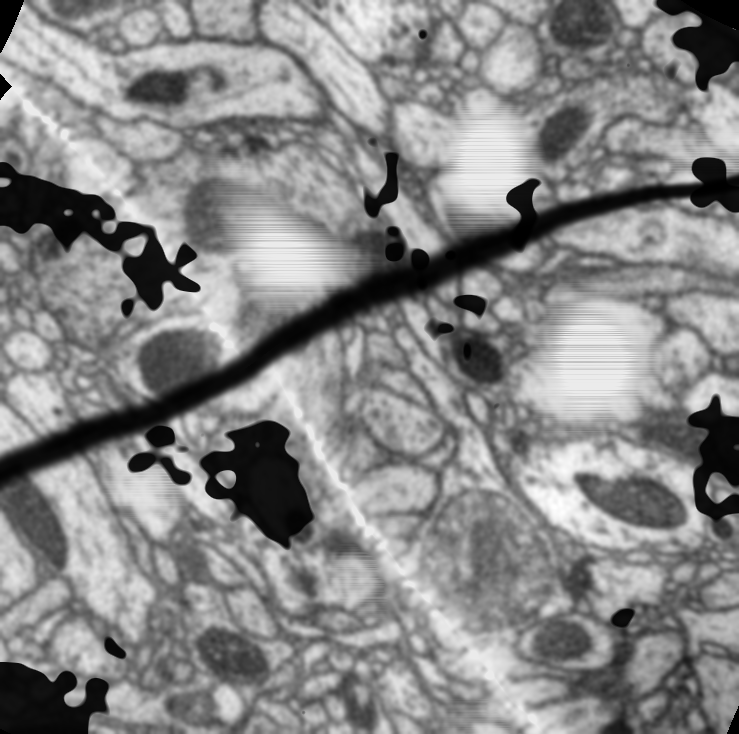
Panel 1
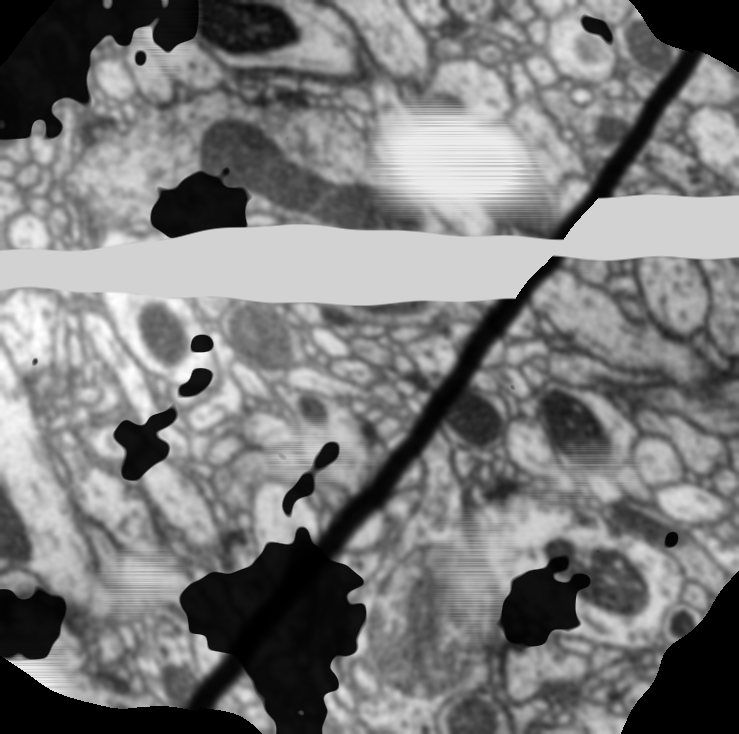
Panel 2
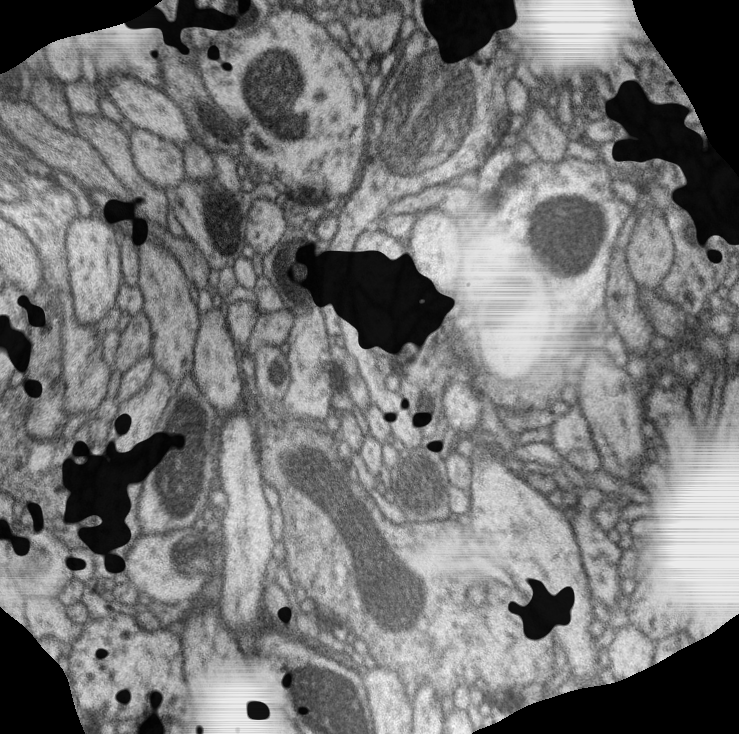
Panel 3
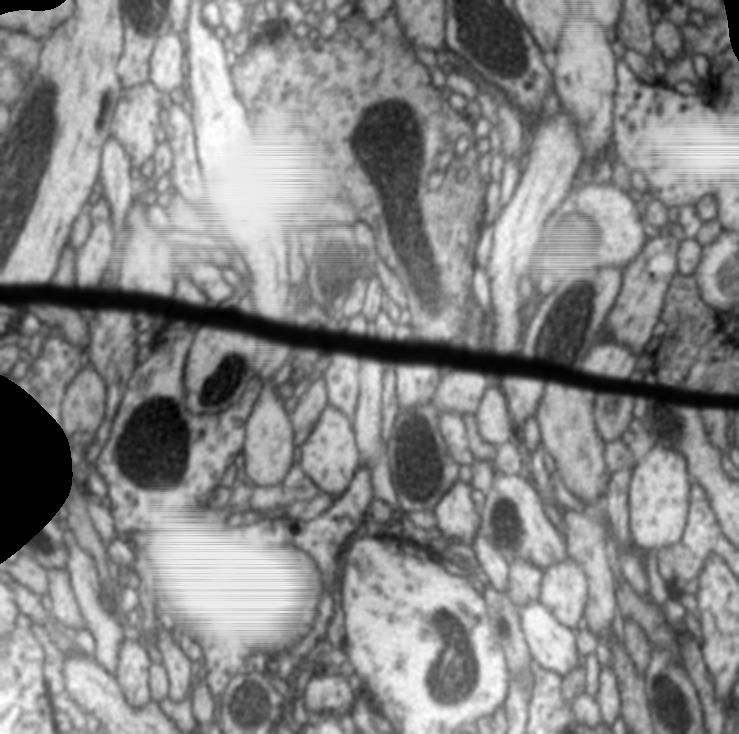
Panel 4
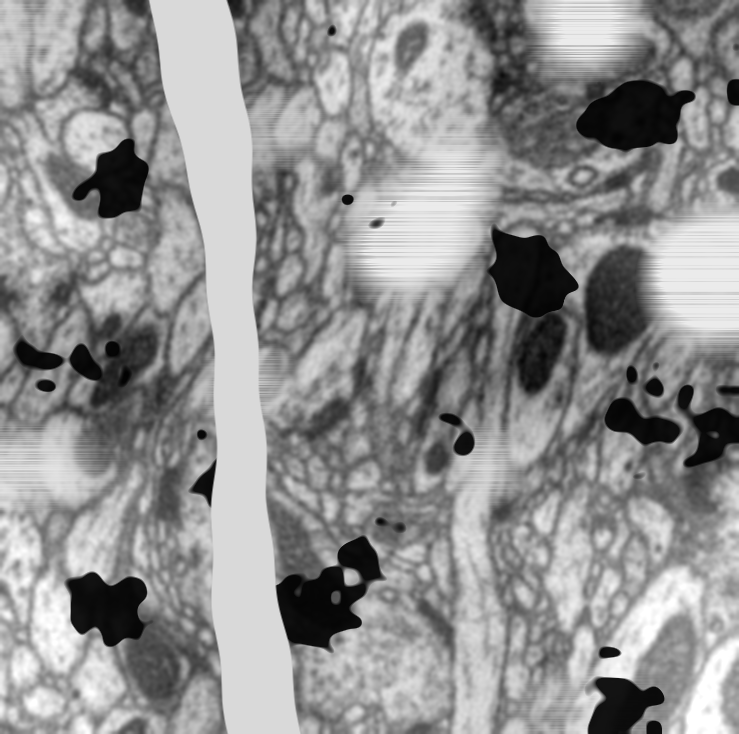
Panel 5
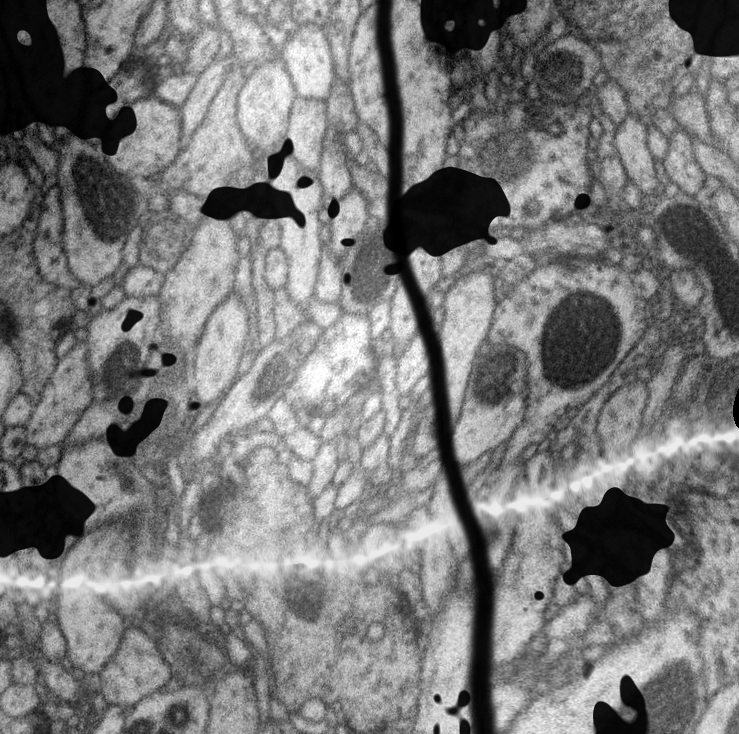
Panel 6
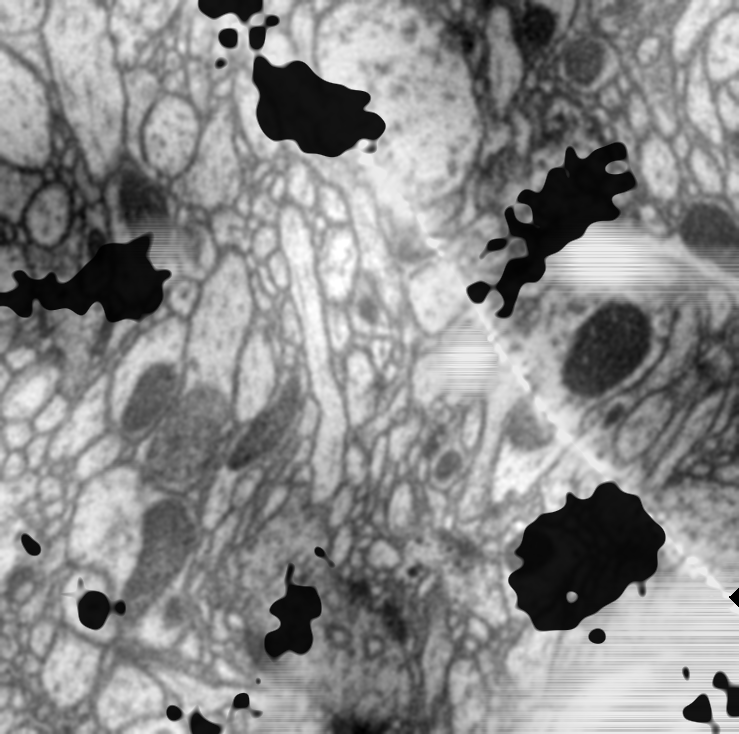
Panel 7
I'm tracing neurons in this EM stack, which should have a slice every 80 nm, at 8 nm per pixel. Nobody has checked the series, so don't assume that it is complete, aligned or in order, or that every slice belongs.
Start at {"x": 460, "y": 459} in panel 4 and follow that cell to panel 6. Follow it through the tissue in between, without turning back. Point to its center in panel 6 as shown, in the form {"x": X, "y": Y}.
{"x": 328, "y": 288}

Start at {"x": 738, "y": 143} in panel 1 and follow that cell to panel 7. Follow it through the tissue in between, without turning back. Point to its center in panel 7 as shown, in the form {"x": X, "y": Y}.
{"x": 47, "y": 221}

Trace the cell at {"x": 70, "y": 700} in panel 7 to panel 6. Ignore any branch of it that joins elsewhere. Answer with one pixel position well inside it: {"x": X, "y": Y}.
{"x": 93, "y": 631}

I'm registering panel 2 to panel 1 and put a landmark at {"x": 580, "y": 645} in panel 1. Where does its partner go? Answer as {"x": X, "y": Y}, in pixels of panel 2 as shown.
{"x": 489, "y": 728}

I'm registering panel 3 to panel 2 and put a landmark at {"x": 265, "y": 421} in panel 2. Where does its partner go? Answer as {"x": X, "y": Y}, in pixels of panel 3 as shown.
{"x": 467, "y": 422}

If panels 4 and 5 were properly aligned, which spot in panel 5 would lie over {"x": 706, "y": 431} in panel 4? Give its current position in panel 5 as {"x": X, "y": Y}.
{"x": 35, "y": 174}

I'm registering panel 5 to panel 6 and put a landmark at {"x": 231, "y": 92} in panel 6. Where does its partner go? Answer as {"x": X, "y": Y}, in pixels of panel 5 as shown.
{"x": 267, "y": 122}

